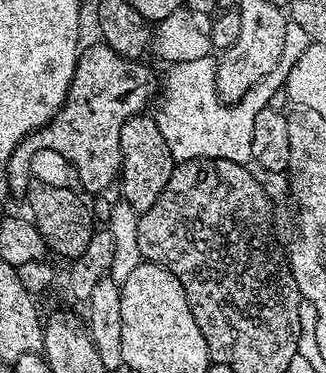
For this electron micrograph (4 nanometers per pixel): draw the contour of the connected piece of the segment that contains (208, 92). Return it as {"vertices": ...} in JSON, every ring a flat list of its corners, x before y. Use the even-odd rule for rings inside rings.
{"vertices":[[209,56,204,59,186,60,185,62,173,62,167,67,164,78,162,74,162,86,164,91,159,91,158,101,154,106,154,117,158,124,158,132,166,140,166,148,170,148,170,156,173,163,189,162,195,158,221,158,222,160,234,160,245,164,252,162,252,149,250,139,254,128,250,124,250,110,244,104,229,104,223,102,218,96,216,87,217,59]]}

